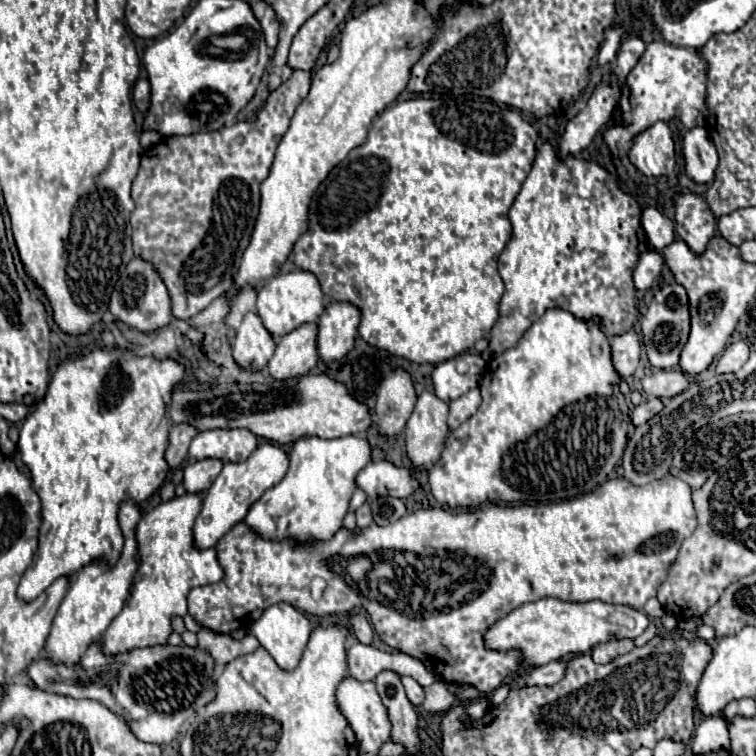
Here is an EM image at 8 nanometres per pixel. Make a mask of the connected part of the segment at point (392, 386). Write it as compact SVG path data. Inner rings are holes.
M402 369L392 371L380 385L376 401L376 425L382 437L396 437L404 431L416 403L410 375Z

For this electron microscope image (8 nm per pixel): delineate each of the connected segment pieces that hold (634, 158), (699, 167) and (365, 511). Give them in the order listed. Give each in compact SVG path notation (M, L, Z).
M658 121L638 133L630 143L628 157L646 177L660 177L674 172L675 147L668 125Z
M702 127L690 129L684 137L684 161L686 175L698 183L708 185L714 181L718 169L718 153L708 133Z
M364 503L364 505L356 511L356 523L358 523L358 529L370 527L370 523L372 523L372 513L370 513L370 505L368 505L368 503Z

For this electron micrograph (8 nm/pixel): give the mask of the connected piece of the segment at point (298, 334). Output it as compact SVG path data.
M306 323L284 335L276 345L272 359L268 361L268 373L274 379L308 375L318 361L316 333L318 333L316 325Z

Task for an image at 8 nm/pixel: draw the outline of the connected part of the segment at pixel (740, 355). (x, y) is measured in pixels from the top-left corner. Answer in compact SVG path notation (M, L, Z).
M736 341L730 347L726 347L724 355L716 361L716 373L734 373L738 371L750 355L750 349L744 341Z

